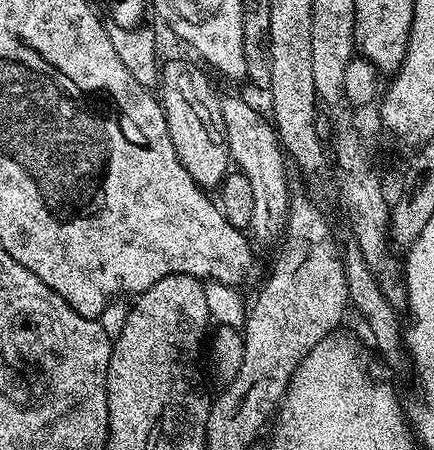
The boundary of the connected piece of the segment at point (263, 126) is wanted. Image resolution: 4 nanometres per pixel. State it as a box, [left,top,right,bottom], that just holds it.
[220,98,290,234]

